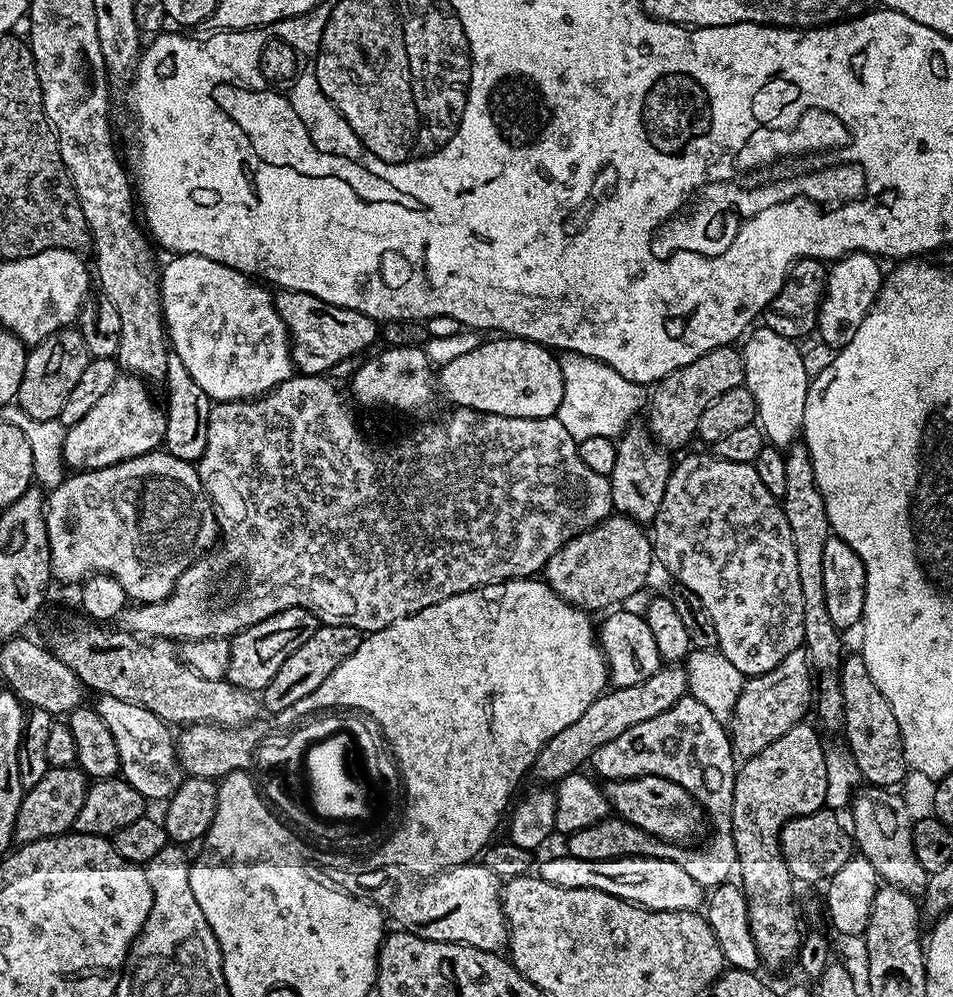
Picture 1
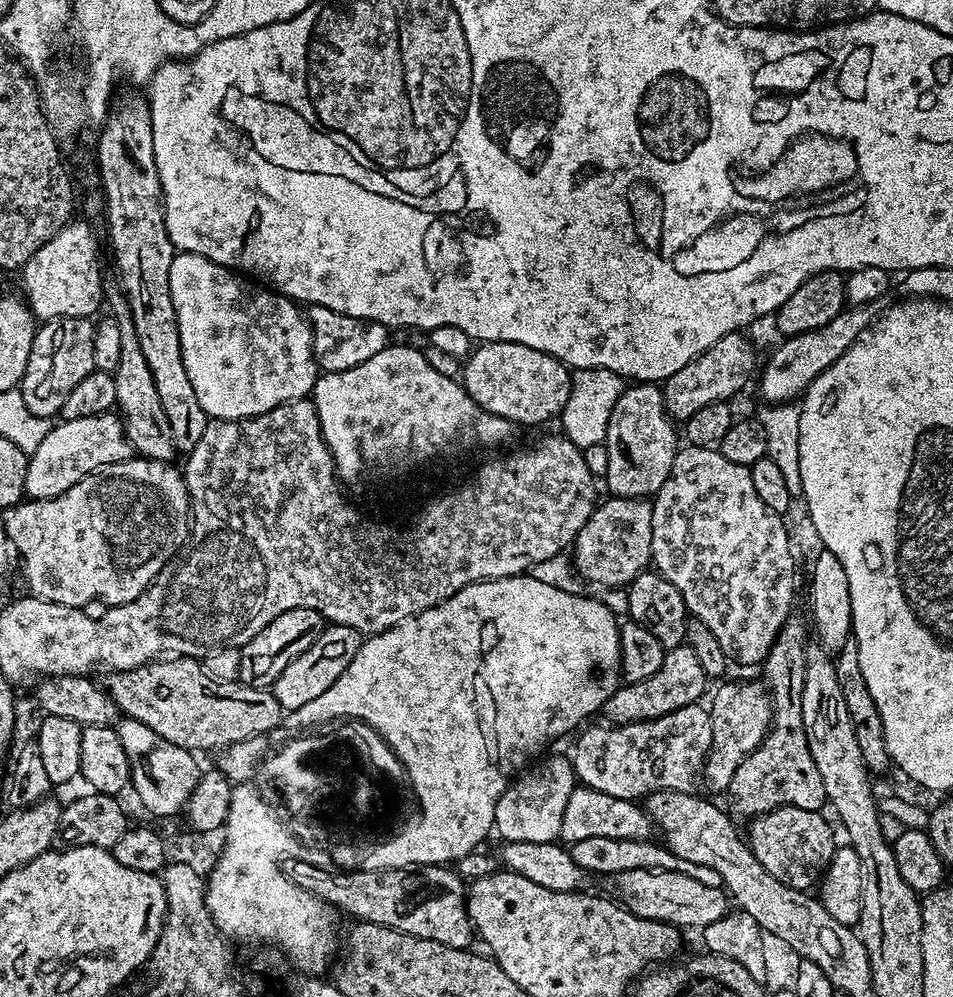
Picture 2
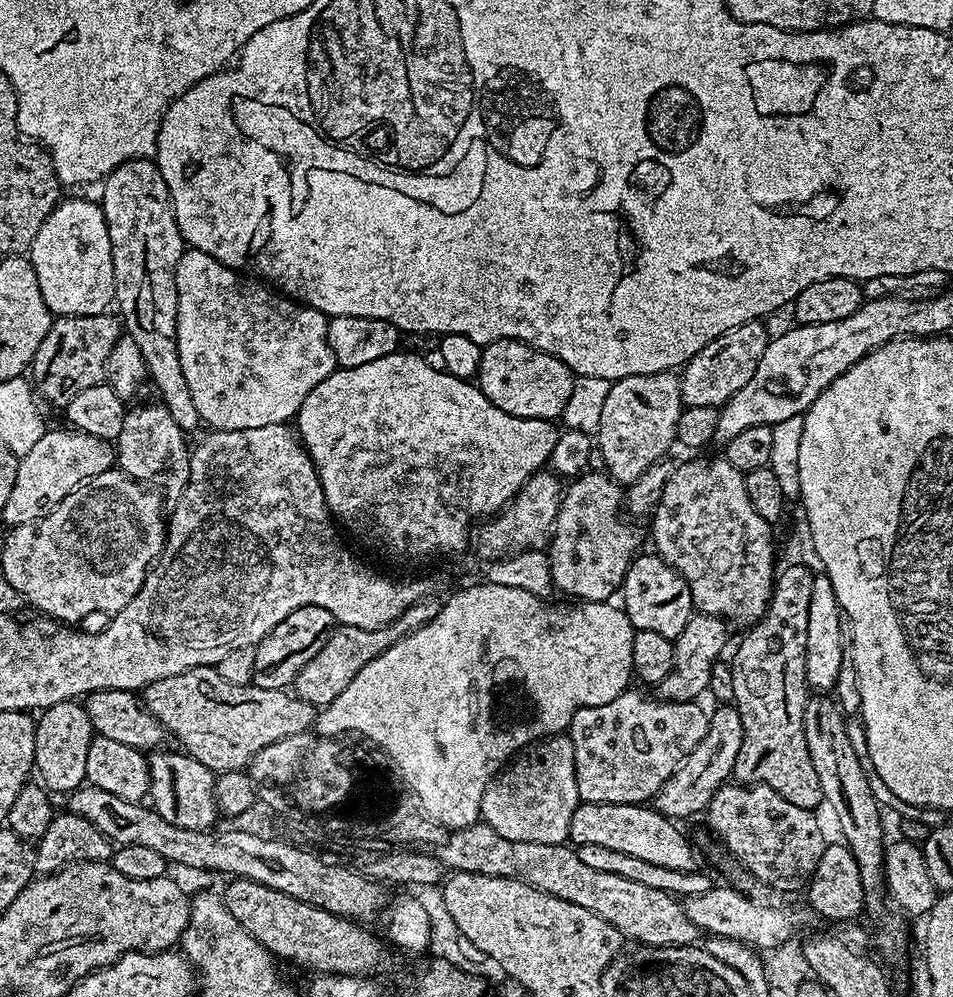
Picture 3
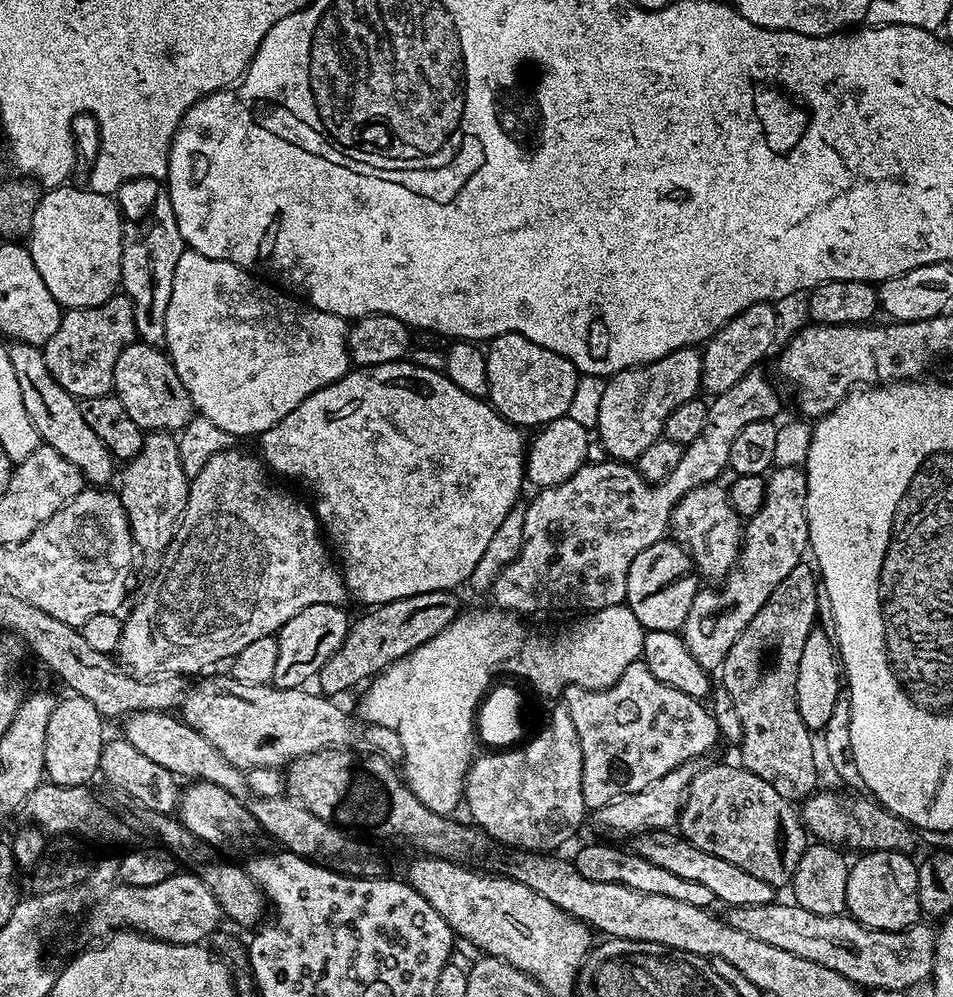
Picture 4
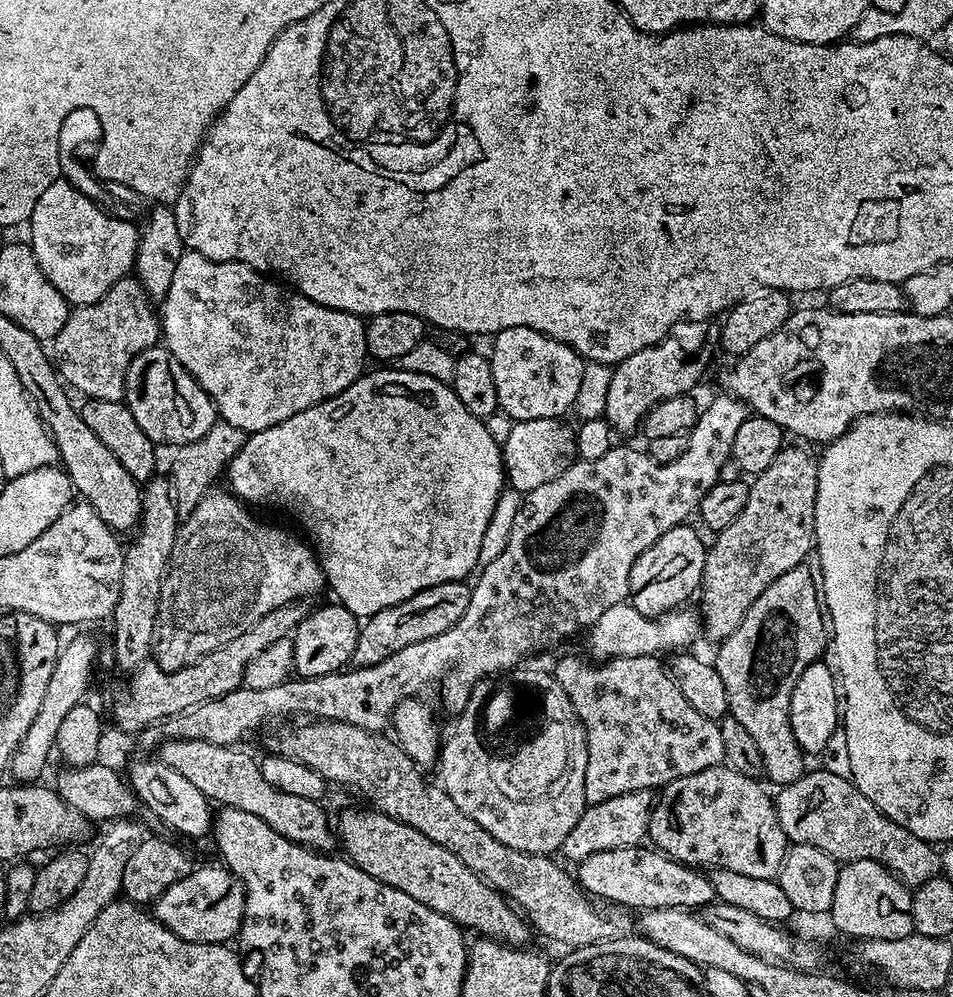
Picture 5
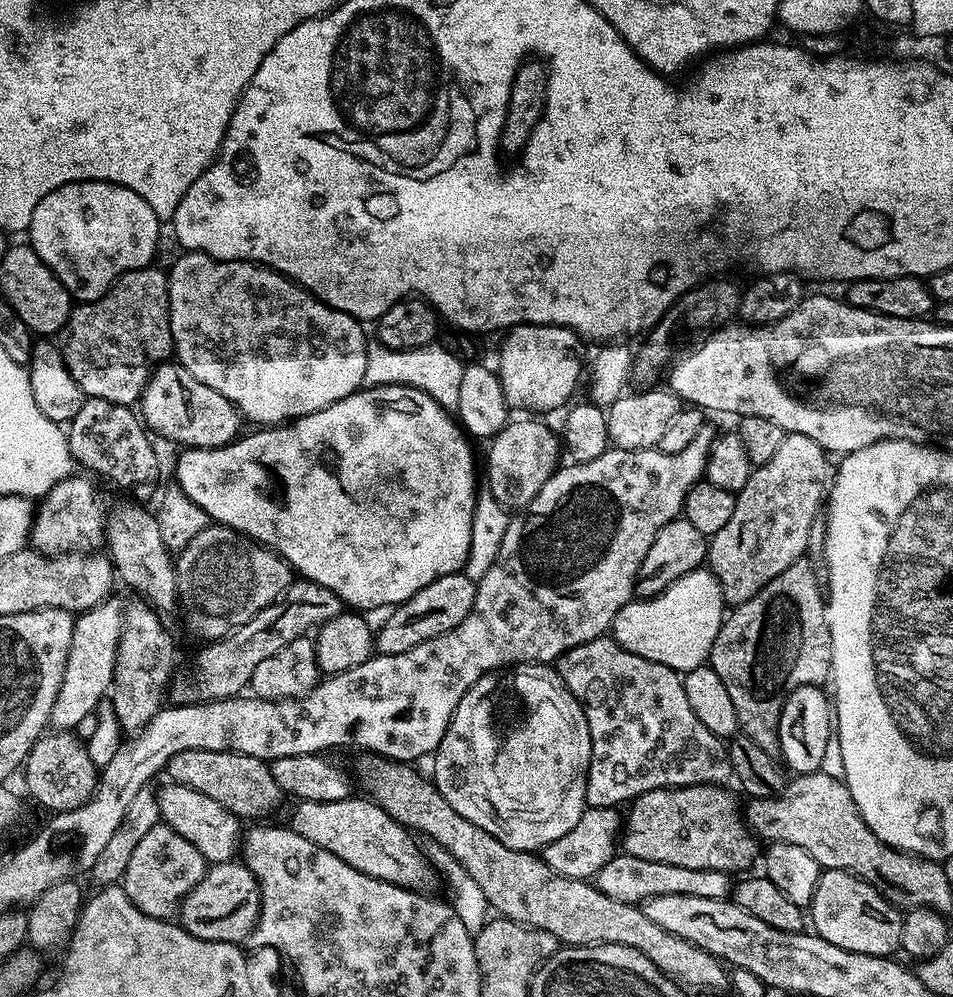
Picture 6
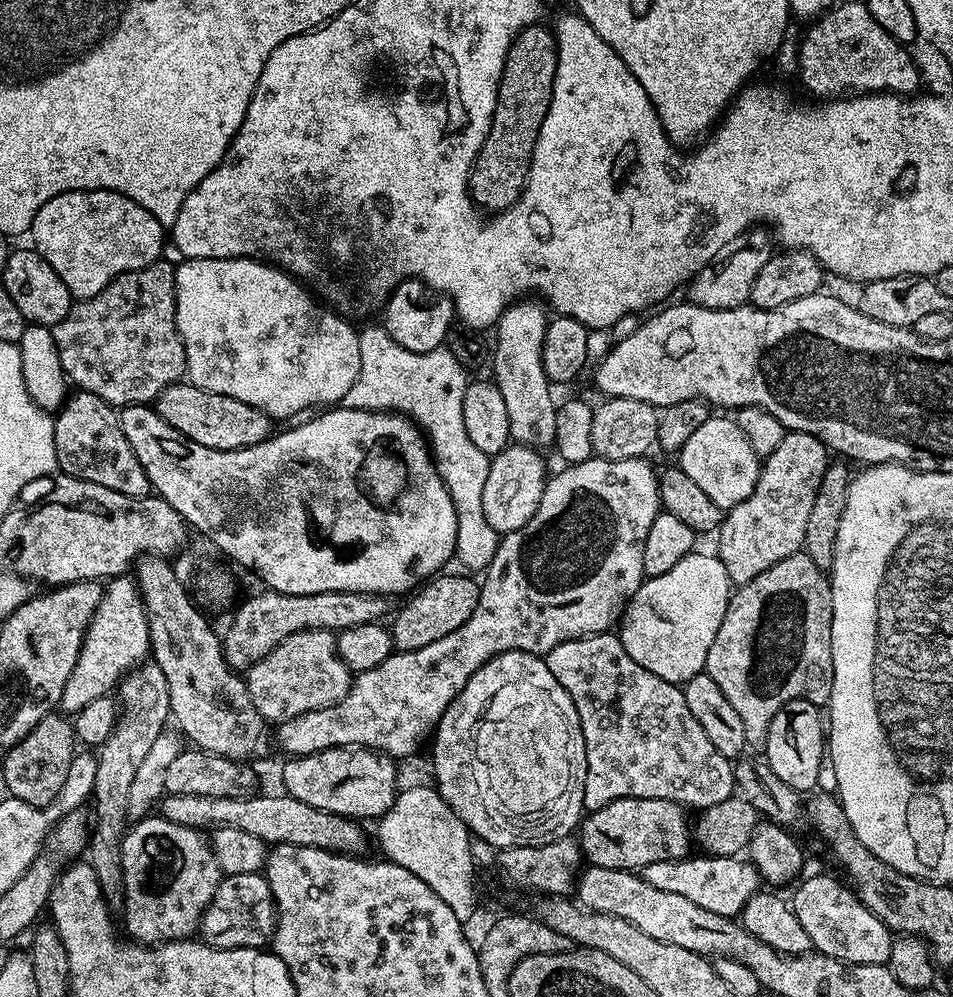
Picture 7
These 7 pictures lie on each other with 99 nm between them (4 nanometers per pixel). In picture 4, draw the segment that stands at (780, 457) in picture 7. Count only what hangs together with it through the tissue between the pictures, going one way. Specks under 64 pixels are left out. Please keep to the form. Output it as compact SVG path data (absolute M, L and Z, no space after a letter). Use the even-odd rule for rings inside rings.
M803 468L771 469L766 480L762 510L747 517L743 525L740 553L734 566L715 586L701 587L694 602L690 602L690 614L686 614L682 635L698 666L719 669L726 654L730 654L730 646L734 646L742 630L754 622L754 614L766 606L766 598L770 598L770 594L778 590L782 578L786 578L786 574L805 559L810 548L807 497L808 476Z

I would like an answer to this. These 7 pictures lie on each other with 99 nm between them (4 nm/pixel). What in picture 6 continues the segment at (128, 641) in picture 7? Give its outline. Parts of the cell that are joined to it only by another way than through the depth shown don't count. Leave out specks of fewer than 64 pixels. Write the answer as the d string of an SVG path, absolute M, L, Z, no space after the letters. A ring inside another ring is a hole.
M109 598L75 617L62 686L58 686L58 698L54 698L54 710L50 721L53 729L75 730L78 722L93 715L100 700L109 695L115 654L118 650L120 631L123 628L123 614L121 602L119 604L116 598Z

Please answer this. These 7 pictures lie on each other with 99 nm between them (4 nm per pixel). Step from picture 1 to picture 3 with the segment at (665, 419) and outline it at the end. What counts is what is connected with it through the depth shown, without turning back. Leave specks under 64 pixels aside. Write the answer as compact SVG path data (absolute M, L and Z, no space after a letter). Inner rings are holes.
M763 319L742 322L742 326L734 326L734 330L726 330L702 346L702 350L688 360L679 373L680 402L684 408L720 408L728 403L731 396L738 394L746 382L750 382L754 370L758 370L758 358L762 358L770 339L770 332L764 329L764 324Z

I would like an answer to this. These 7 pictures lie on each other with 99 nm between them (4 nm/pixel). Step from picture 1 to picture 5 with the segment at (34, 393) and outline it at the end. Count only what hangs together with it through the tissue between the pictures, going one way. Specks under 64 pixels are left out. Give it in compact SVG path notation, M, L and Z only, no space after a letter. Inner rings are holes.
M135 275L122 277L98 302L82 304L73 307L66 318L66 326L58 330L55 340L51 341L50 352L60 379L73 393L81 392L81 397L89 400L105 400L106 402L121 402L124 399L124 383L126 370L130 362L142 350L157 347L162 336L162 320L154 309L154 301L146 294Z

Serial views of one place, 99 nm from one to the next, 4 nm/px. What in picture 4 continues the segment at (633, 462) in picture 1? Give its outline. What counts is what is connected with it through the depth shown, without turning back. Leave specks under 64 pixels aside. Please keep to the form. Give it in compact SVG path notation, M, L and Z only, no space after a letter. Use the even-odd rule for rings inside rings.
M699 347L683 348L666 354L666 358L658 358L658 362L639 364L617 372L614 376L607 377L602 390L602 403L598 409L598 422L595 431L600 432L600 444L605 448L607 455L613 460L635 462L639 456L664 434L664 420L682 402L697 399L701 391L700 375L702 374L702 352Z

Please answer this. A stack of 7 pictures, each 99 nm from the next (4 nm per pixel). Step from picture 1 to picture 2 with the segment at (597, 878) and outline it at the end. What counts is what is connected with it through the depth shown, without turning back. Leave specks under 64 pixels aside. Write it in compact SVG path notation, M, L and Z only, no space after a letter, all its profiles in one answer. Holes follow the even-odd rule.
M626 870L611 877L610 884L616 893L615 899L635 916L647 920L660 920L664 924L674 924L681 930L696 928L702 930L710 922L718 922L730 910L730 897L723 887L705 886L687 874L670 870Z

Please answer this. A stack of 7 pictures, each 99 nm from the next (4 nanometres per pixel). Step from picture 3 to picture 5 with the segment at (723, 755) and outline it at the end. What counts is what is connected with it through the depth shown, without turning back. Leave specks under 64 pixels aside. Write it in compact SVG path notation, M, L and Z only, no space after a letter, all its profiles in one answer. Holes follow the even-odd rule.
M648 789L630 791L629 794L615 795L604 802L587 805L574 829L564 839L561 855L578 864L582 858L601 850L637 847L647 837L653 803L653 791Z

